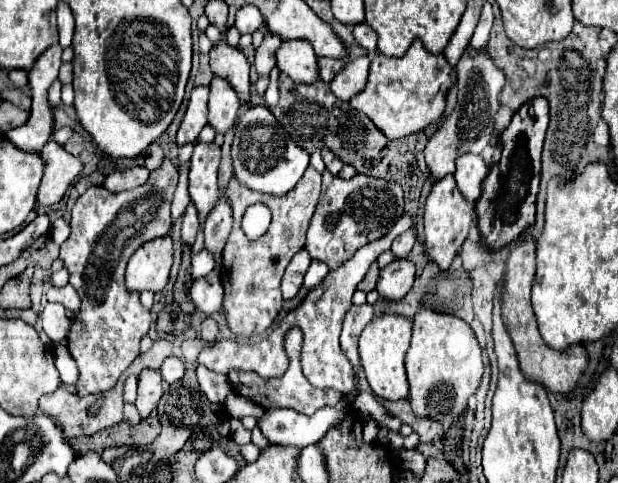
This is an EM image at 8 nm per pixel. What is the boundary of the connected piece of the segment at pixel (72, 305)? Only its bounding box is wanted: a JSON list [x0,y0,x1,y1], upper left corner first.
[46,283,80,311]

